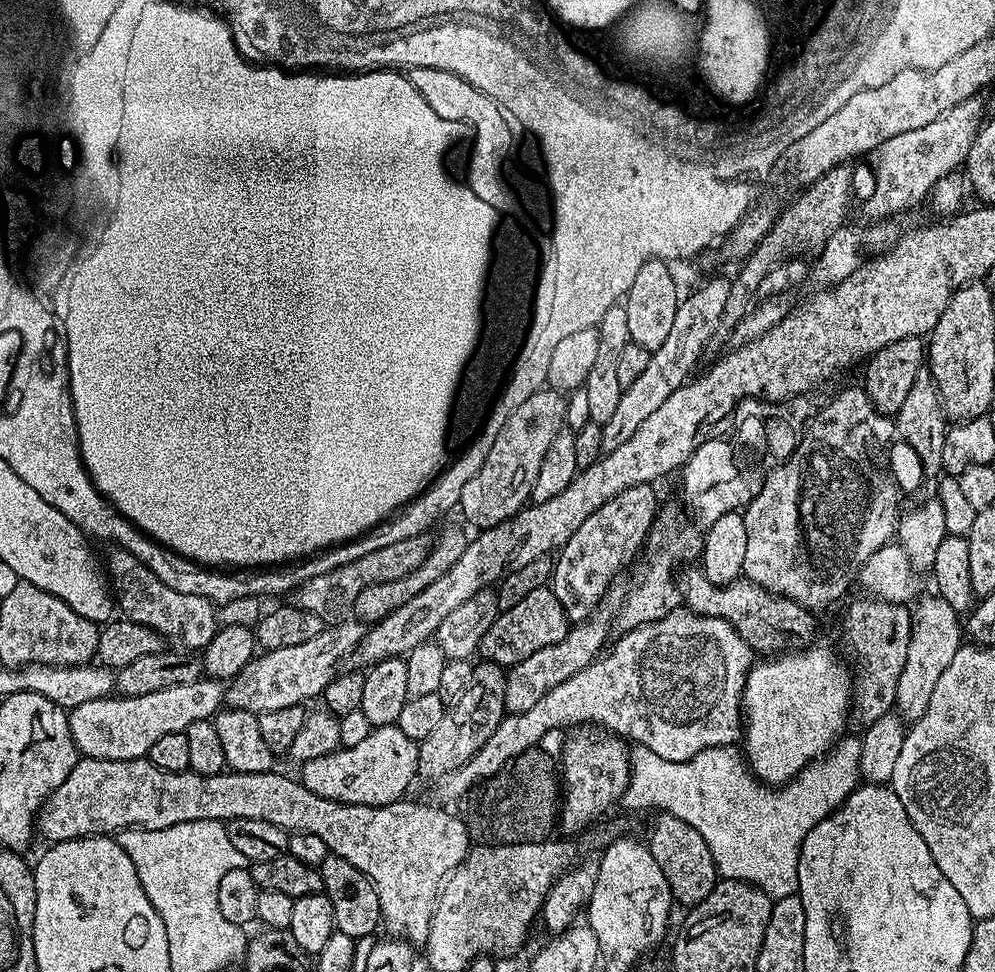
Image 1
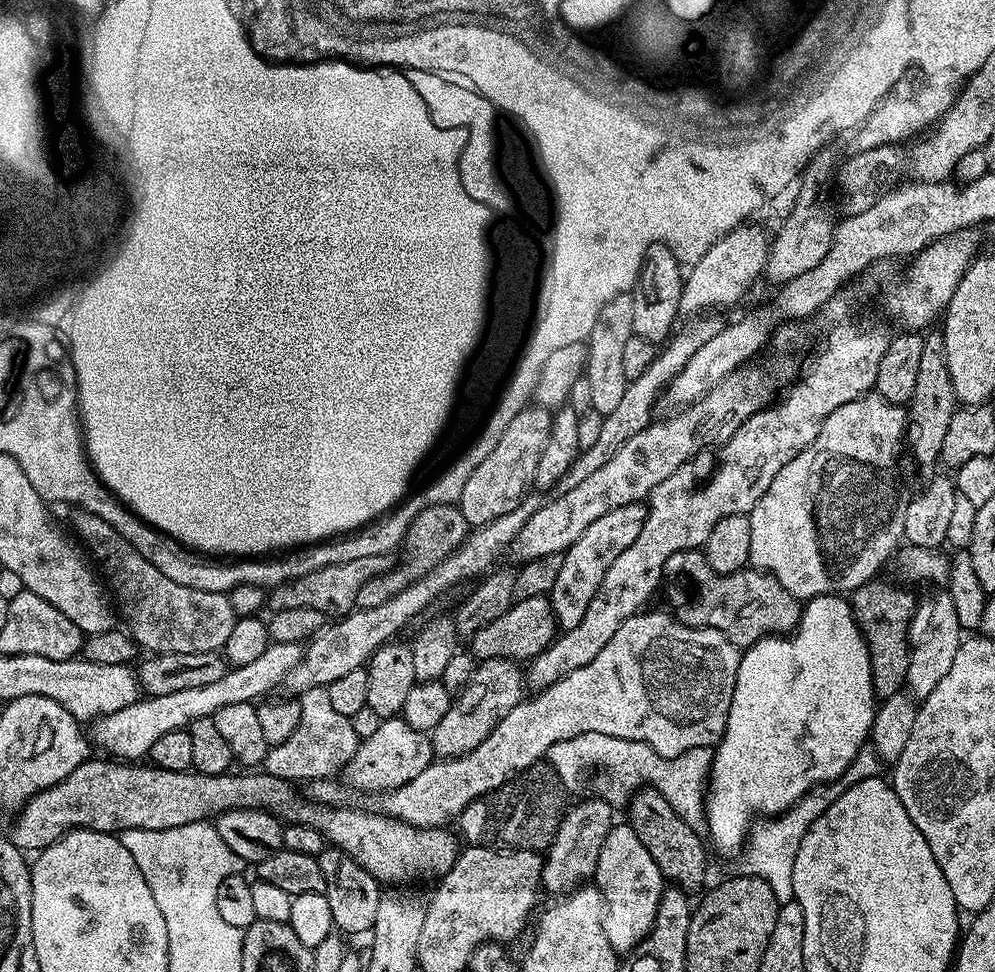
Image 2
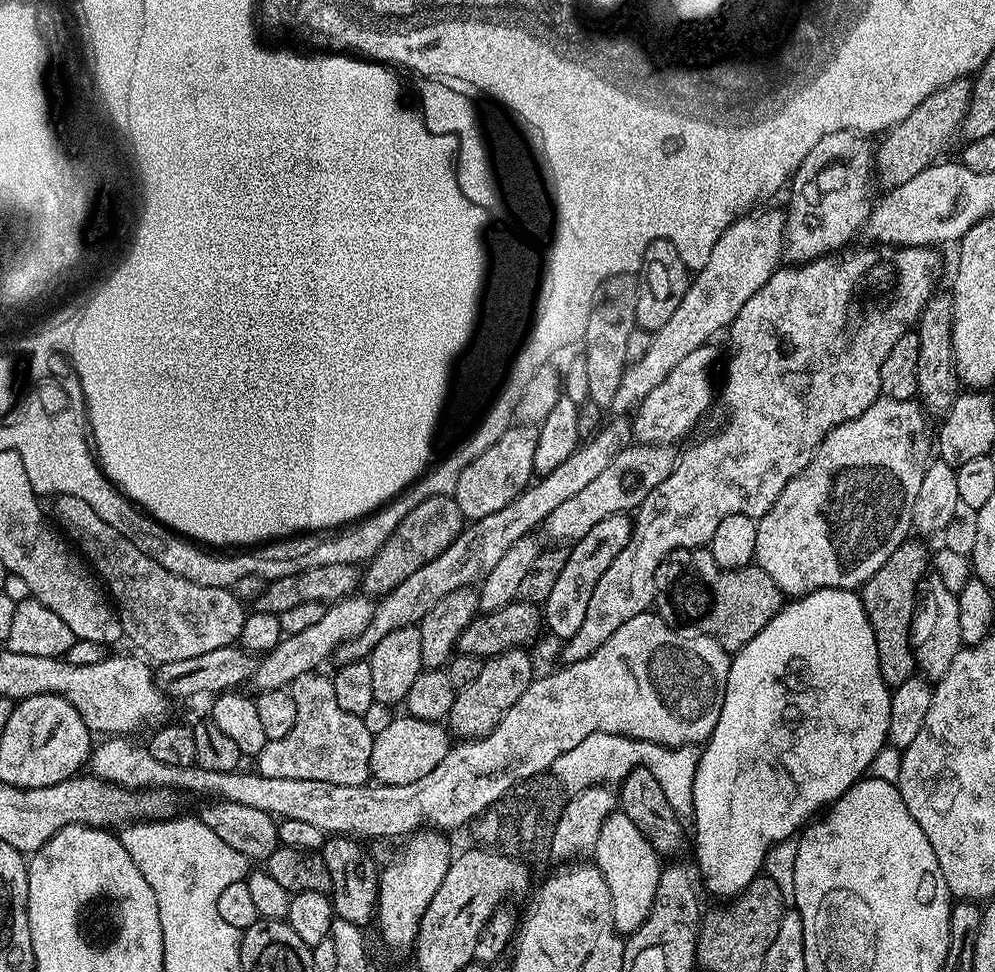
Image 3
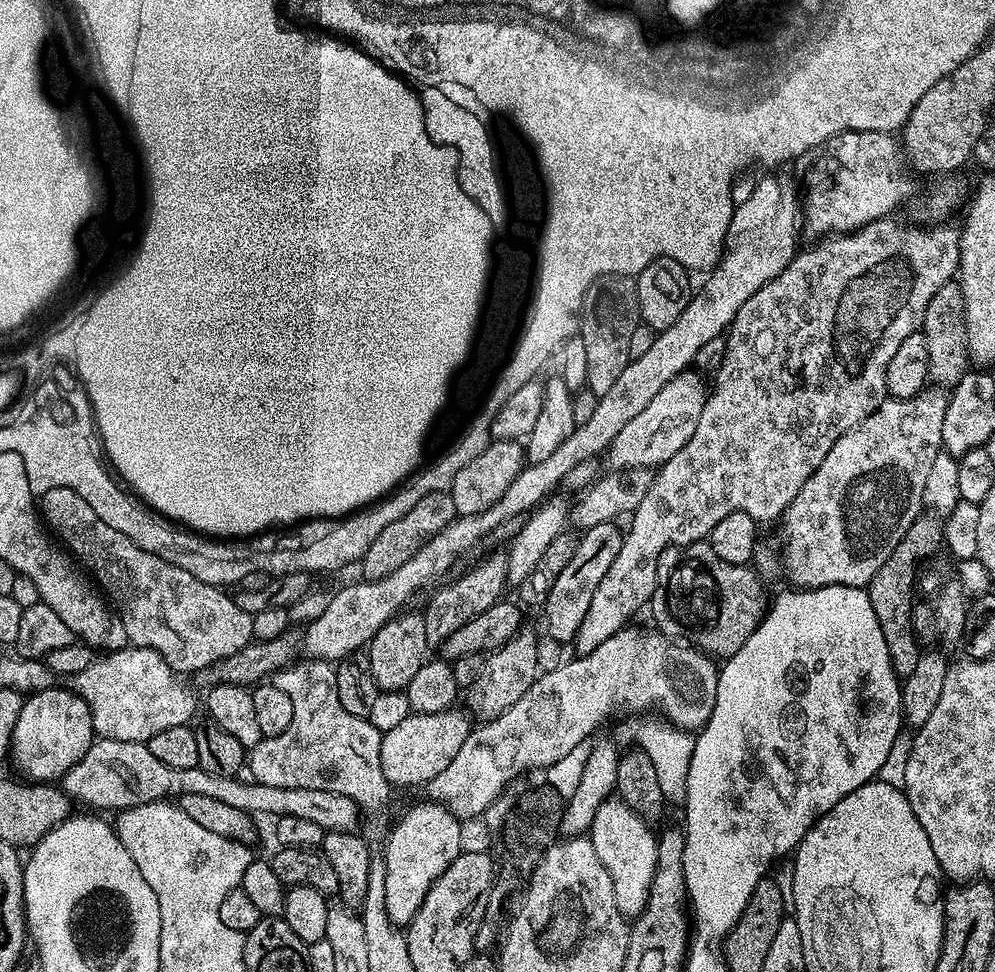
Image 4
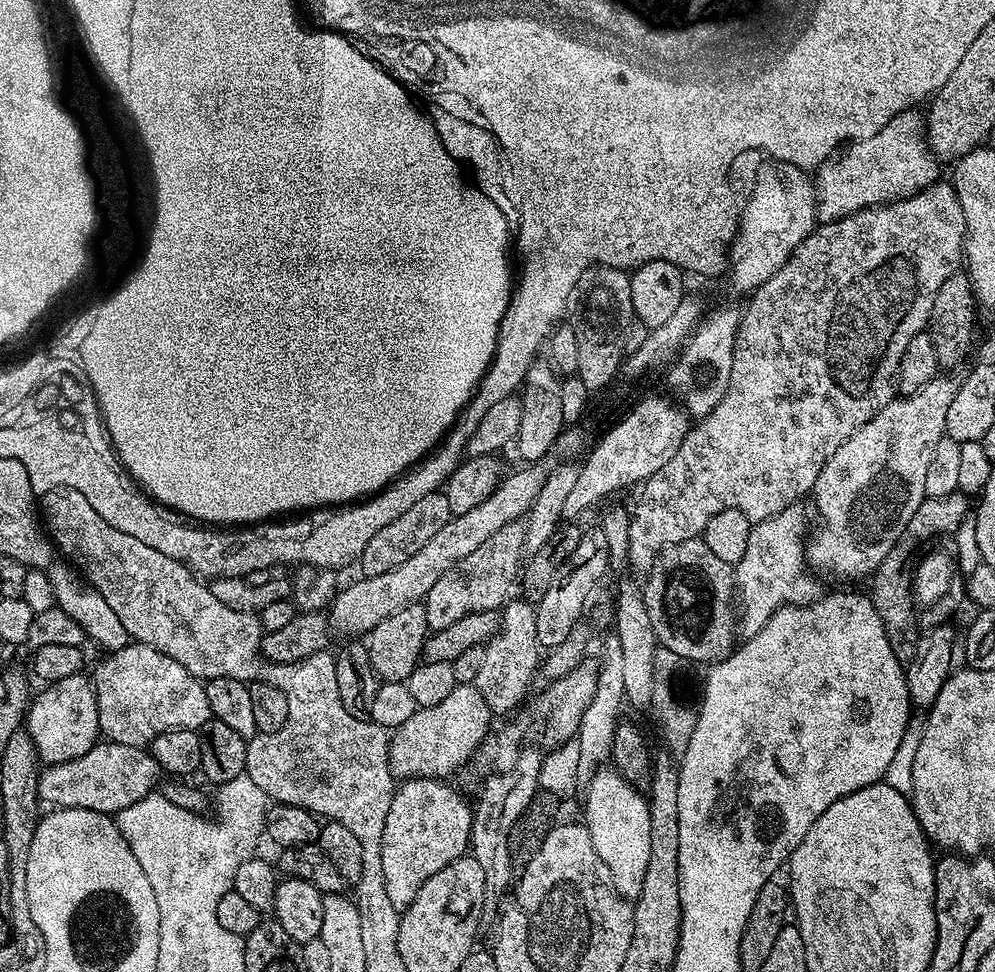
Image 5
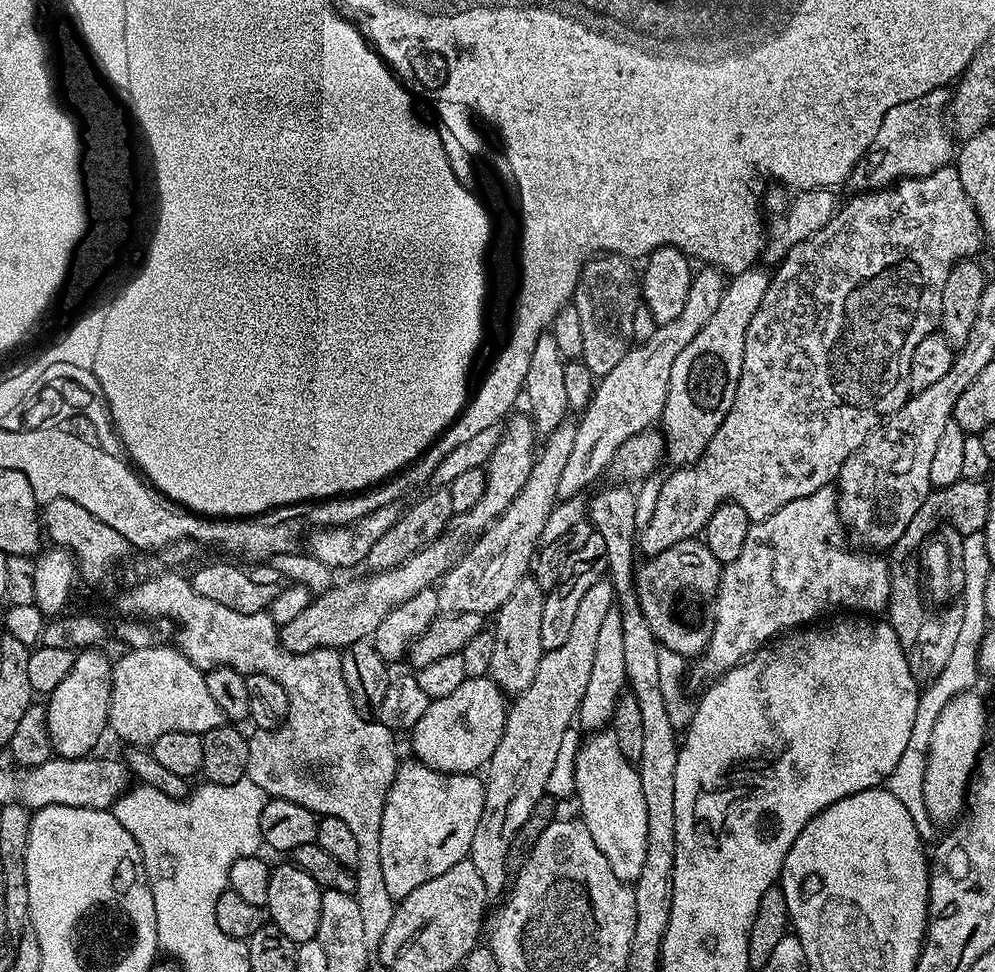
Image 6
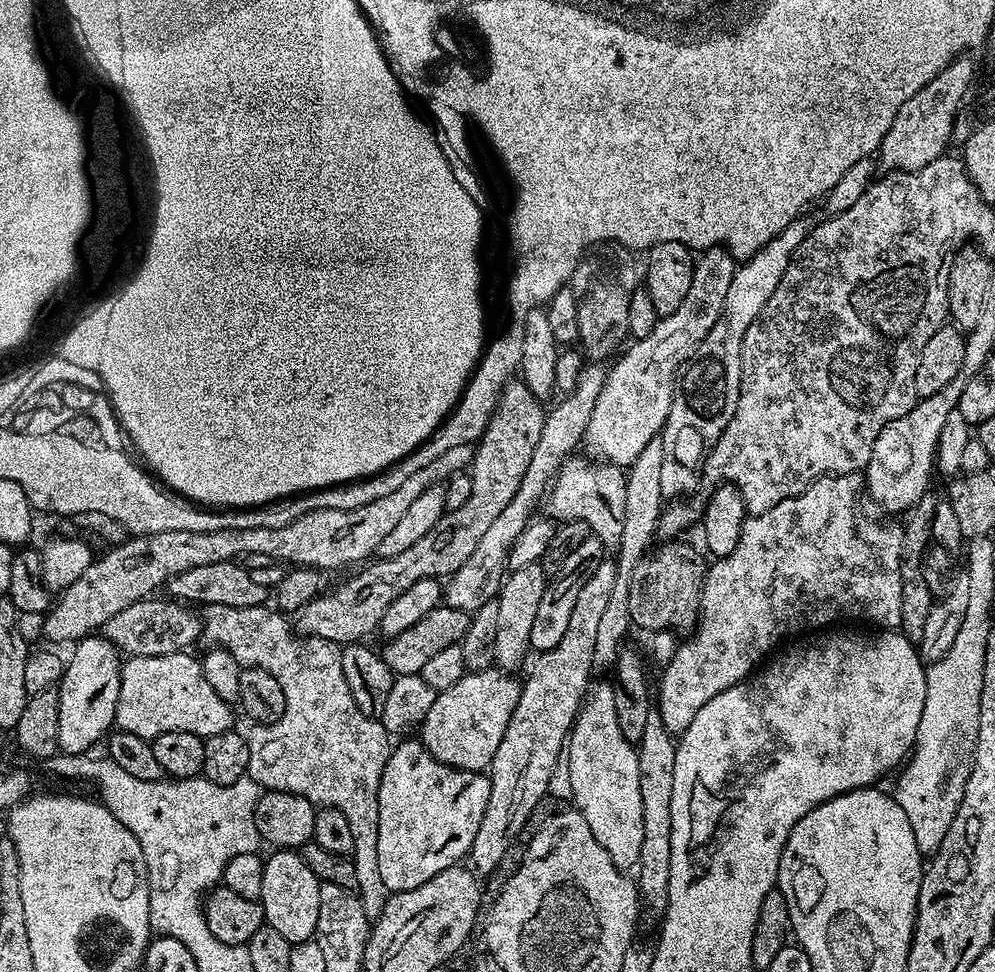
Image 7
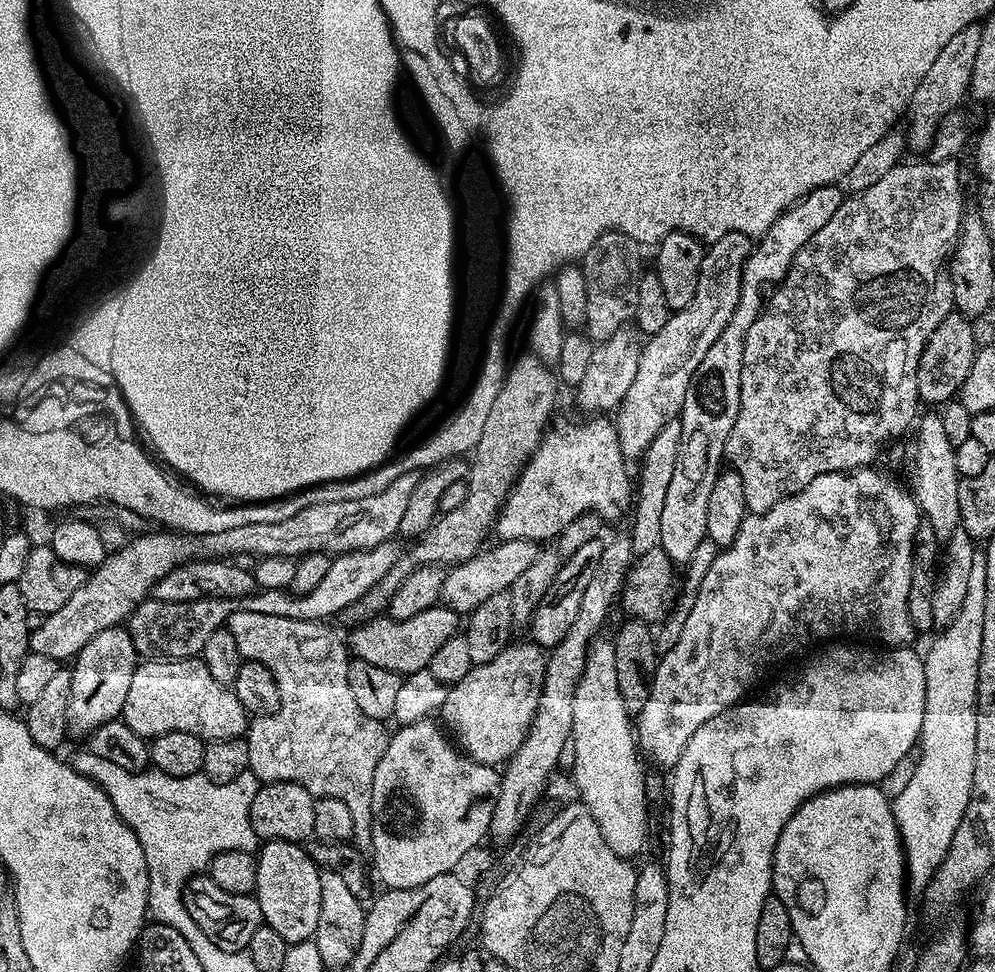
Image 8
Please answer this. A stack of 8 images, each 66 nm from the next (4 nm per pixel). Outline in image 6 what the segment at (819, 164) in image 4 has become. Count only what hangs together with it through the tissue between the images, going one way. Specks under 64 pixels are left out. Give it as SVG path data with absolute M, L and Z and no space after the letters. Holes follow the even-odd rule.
M940 87L890 110L886 118L882 119L882 126L878 126L874 142L852 169L850 184L853 184L856 190L886 188L897 180L929 176L934 174L934 170L951 165L954 160L954 136L946 119L949 103L949 89Z

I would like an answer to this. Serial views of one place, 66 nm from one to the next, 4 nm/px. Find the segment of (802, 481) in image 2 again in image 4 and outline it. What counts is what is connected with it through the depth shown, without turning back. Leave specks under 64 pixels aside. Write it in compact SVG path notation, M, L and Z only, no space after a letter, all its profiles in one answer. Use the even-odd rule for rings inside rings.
M836 456L836 464L828 464L828 472L819 472L814 470L788 508L784 511L782 519L779 521L780 540L784 543L784 552L782 548L782 568L793 580L797 589L821 588L822 586L854 586L855 588L864 588L874 578L878 566L882 566L884 561L884 552L880 556L872 556L872 560L852 560L848 556L848 548L844 548L844 528L840 528L840 492L836 488L844 488L836 476L844 472L844 464L840 464L840 456Z

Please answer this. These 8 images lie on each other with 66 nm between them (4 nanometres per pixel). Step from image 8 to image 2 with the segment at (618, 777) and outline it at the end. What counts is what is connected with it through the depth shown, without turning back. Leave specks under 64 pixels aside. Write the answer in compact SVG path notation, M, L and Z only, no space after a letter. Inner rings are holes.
M617 823L610 834L606 834L606 842L602 842L602 854L598 854L594 884L604 899L606 942L610 942L617 954L631 953L654 927L658 902L666 887L664 875L658 870L654 858L650 858L650 850L638 842L638 834L634 834L631 824Z

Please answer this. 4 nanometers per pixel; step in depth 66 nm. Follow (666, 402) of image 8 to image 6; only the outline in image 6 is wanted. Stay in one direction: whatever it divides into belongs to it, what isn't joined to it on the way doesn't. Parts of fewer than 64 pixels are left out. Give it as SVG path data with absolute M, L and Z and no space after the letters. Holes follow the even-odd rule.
M704 266L693 275L690 294L686 294L686 306L682 306L682 314L668 324L659 325L656 333L645 344L637 343L599 381L596 393L584 412L584 417L578 420L574 450L562 470L562 478L558 480L558 497L560 500L571 500L580 492L600 471L611 465L616 451L630 438L640 432L647 432L652 424L664 415L668 387L670 386L670 370L674 366L674 358L694 342L694 338L710 322L714 310L718 310L718 302L722 302L722 294L726 287L726 276L715 266Z

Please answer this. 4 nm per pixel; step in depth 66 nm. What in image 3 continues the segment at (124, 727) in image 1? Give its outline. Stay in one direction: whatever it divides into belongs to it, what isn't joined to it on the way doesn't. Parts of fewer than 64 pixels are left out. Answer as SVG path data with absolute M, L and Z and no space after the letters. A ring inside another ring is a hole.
M353 594L344 600L327 605L317 625L307 627L306 630L293 636L285 635L280 644L274 646L274 650L265 652L259 657L256 669L252 672L251 687L254 686L256 692L288 688L302 674L317 671L321 667L319 664L327 656L331 657L341 644L354 639L366 630L366 626L370 626L373 611L373 601L363 594Z

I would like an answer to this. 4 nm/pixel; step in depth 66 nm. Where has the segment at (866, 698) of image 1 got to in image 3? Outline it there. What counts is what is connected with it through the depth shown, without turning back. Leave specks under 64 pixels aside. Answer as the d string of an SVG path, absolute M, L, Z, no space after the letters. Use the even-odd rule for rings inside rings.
M920 538L905 540L859 589L860 601L864 603L870 626L874 626L882 678L891 689L902 686L902 682L906 682L918 672L916 649L912 647L912 616L916 613L918 603L920 575L930 568L930 548L923 543L927 544Z

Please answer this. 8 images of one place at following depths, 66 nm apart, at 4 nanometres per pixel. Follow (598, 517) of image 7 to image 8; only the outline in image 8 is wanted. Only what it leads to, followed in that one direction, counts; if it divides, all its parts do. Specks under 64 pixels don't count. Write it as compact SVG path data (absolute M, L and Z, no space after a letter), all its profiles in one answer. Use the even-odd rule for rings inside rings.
M608 418L585 420L585 424L560 424L545 435L536 455L516 477L496 518L494 532L500 540L555 541L574 514L594 512L611 522L622 519L624 511L626 516L633 507L634 484L628 481L615 423Z

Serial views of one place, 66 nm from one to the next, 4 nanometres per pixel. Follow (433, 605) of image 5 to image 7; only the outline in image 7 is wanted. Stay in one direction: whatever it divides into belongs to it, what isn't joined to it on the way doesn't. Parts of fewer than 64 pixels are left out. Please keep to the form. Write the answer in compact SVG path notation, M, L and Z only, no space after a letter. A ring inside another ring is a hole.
M585 363L577 378L576 388L563 397L565 400L553 412L551 409L550 414L545 415L538 450L534 450L534 458L530 458L530 466L526 466L526 474L522 478L522 486L518 486L518 494L514 494L514 498L510 498L510 506L506 506L506 510L502 510L502 514L494 518L494 523L486 530L482 542L478 542L474 554L470 554L470 558L466 558L466 562L462 562L462 566L447 581L447 607L471 614L477 612L486 602L497 599L500 585L506 579L508 557L511 556L521 534L528 531L533 523L537 515L536 507L539 504L541 507L546 493L560 472L560 467L575 453L572 451L576 447L581 447L586 430L590 426L590 418L594 414L600 395L604 392L606 381L608 381L606 368L600 364Z

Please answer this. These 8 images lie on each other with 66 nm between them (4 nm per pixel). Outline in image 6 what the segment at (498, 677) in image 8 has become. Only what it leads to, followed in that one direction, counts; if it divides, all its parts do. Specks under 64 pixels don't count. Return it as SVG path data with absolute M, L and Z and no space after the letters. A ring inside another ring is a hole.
M470 676L454 694L428 703L426 714L410 730L411 755L439 772L479 773L503 736L508 709L505 693L495 682L488 676Z

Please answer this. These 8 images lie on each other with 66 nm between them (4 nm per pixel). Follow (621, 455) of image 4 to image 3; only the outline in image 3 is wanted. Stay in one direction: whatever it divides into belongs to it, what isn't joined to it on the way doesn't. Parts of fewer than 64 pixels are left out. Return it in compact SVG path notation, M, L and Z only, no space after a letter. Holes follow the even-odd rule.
M704 343L674 366L658 386L646 394L631 417L631 435L641 444L676 442L694 427L712 404L712 367L716 364L715 343Z

